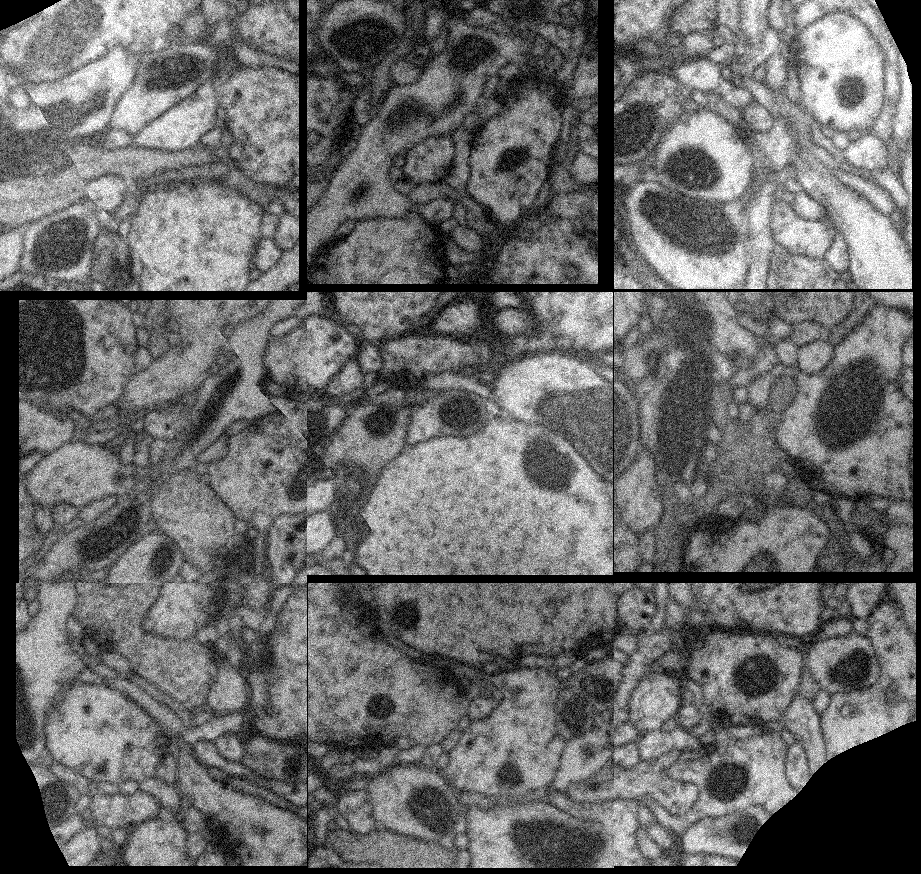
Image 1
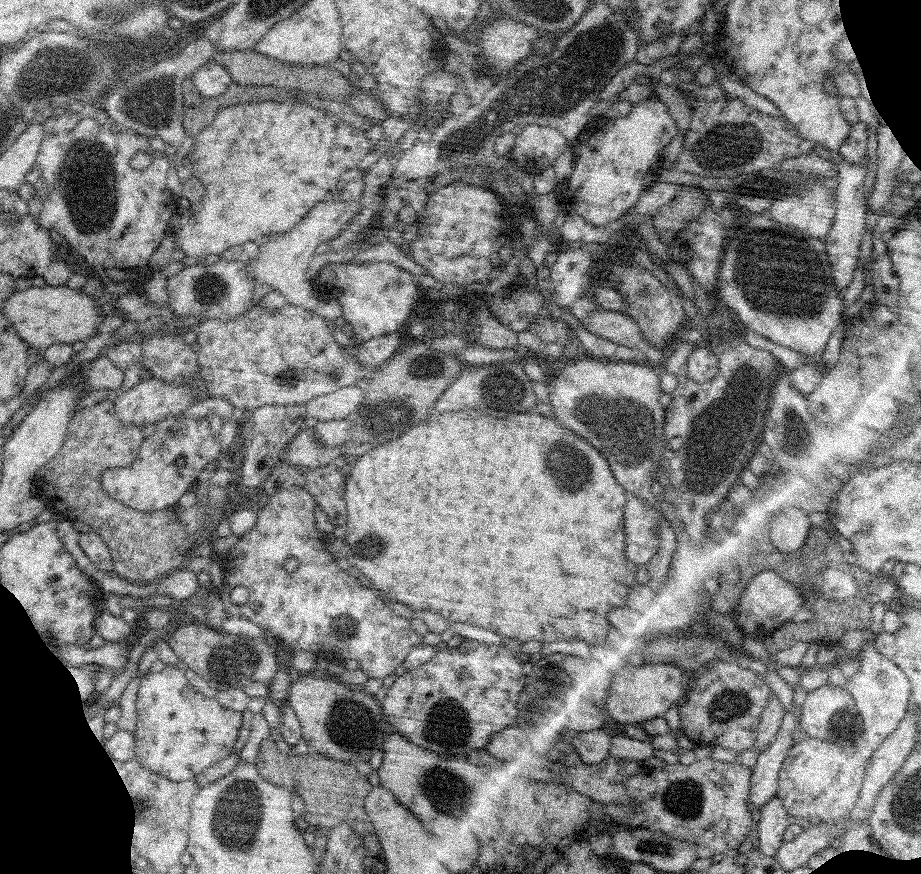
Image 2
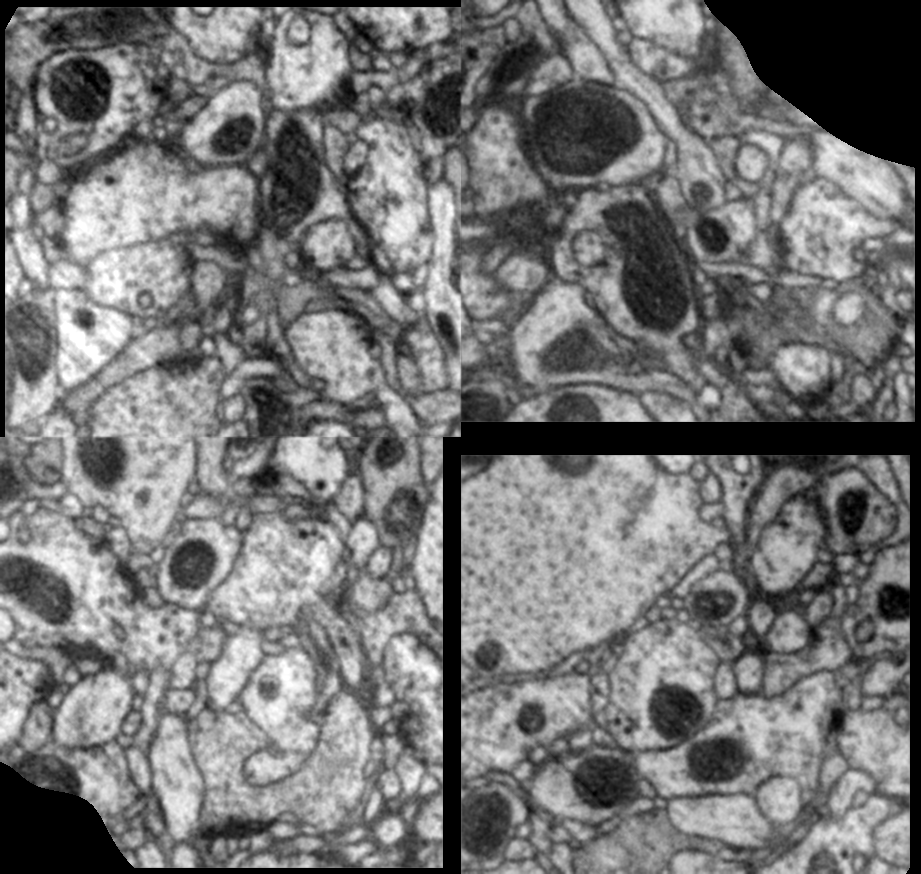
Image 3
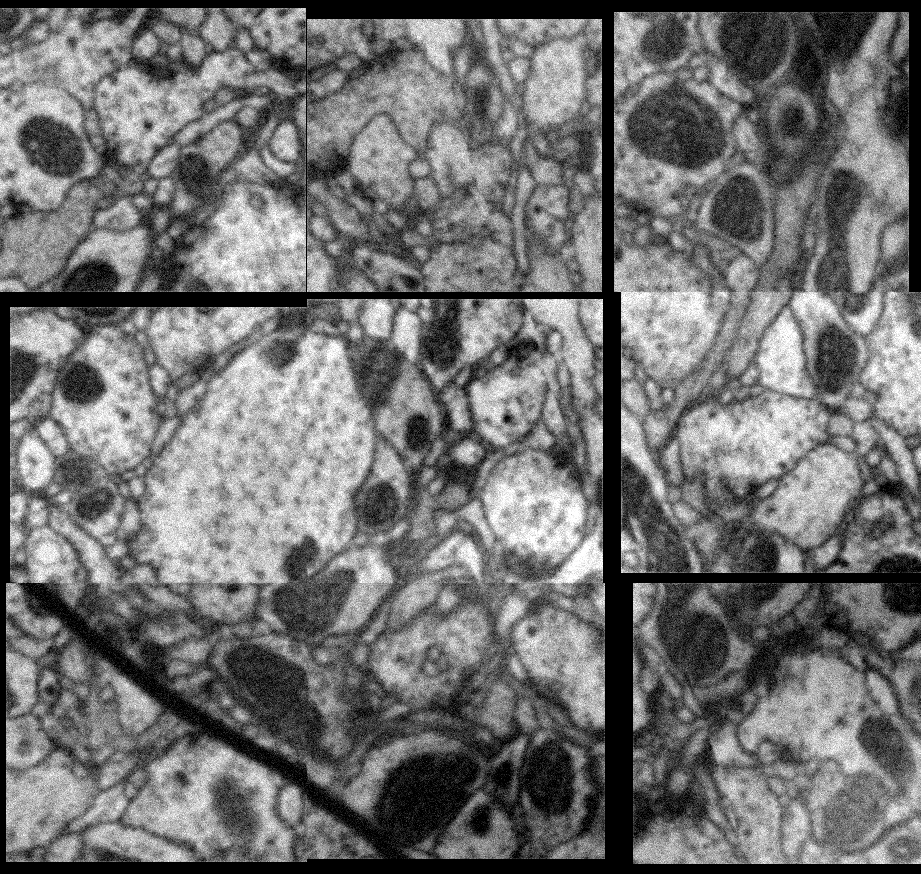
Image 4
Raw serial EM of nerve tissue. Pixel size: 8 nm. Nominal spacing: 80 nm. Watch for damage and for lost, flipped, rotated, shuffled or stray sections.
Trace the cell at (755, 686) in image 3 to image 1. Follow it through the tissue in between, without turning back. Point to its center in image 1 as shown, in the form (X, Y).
(581, 757)

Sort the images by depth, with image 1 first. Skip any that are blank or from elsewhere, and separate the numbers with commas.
1, 4, 2, 3

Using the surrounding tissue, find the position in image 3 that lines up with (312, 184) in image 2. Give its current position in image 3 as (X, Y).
(199, 433)

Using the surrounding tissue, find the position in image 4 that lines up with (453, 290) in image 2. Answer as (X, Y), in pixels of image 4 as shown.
(483, 486)

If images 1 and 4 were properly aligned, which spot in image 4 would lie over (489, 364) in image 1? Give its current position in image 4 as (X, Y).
(412, 552)

